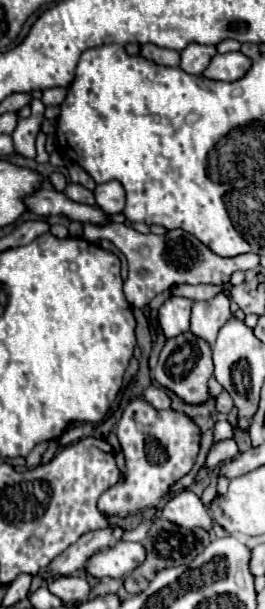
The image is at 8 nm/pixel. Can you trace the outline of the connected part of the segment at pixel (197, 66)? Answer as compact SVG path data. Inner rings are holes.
M188 44L180 52L180 68L188 74L202 74L202 70L208 66L208 62L214 54L216 54L216 46Z

